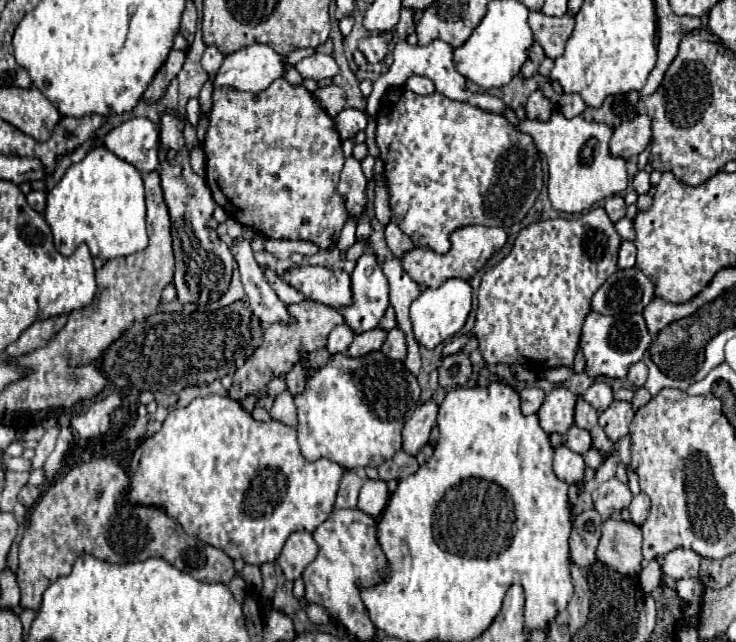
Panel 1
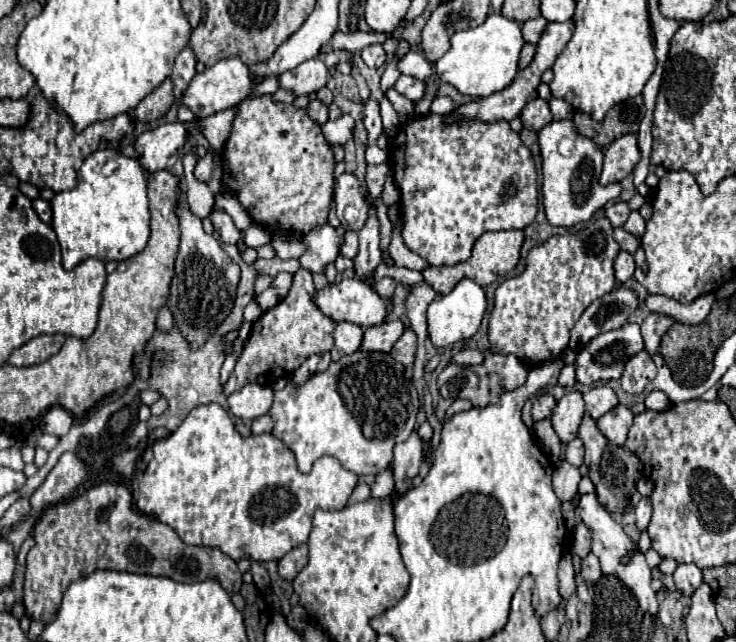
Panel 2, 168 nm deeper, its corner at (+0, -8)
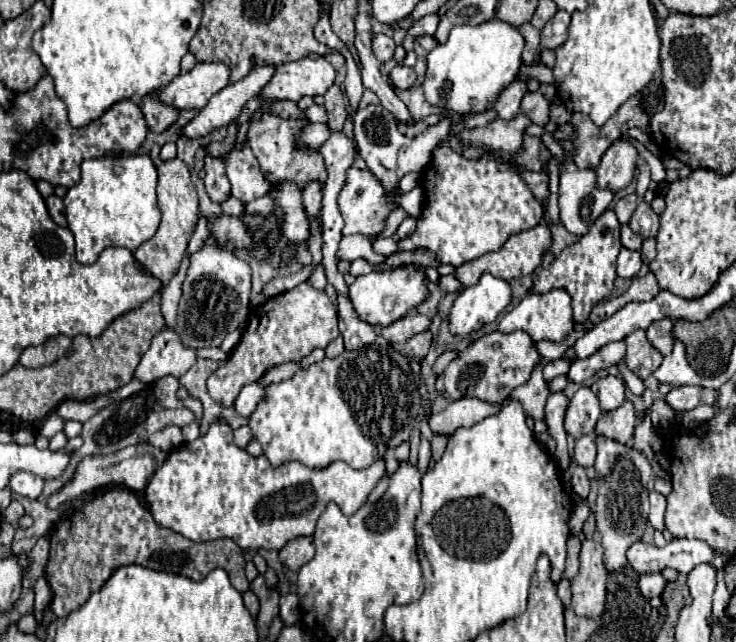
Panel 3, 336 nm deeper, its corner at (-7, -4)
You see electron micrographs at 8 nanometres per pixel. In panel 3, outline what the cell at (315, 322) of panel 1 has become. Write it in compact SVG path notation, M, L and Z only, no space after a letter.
M305 280L289 292L269 298L265 304L257 306L251 312L241 342L231 350L229 360L209 376L209 394L215 402L223 406L233 406L239 390L249 382L257 382L271 366L297 362L303 356L309 356L315 348L325 348L337 336L339 330L335 306L323 290L313 288L309 280Z

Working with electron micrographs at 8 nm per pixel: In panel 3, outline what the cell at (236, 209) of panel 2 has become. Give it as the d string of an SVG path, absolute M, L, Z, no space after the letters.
M245 144L243 150L231 150L225 158L227 178L231 182L231 196L249 204L255 198L265 196L271 190L271 184L259 170L257 158Z

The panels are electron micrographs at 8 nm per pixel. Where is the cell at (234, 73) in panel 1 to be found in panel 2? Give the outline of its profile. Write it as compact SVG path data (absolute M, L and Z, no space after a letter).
M226 58L226 60L220 60L214 66L206 68L202 74L196 74L192 78L192 82L188 84L188 88L184 90L180 102L186 108L190 108L196 116L206 118L206 116L222 112L230 106L240 104L252 92L252 88L254 88L254 82L248 72L248 66L240 58Z

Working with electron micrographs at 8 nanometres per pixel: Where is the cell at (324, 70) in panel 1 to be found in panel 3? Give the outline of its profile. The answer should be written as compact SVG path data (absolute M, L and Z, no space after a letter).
M303 58L277 66L271 82L261 90L265 100L293 100L301 96L323 96L335 82L335 70L325 58Z

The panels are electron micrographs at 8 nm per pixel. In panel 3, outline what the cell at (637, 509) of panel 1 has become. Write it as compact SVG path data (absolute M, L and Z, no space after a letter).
M649 492L651 510L649 510L649 522L655 530L663 530L663 514L665 514L665 496L659 492Z

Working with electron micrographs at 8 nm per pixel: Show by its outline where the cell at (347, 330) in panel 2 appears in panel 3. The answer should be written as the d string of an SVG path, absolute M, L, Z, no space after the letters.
M337 292L337 316L339 316L339 332L345 340L345 350L359 350L369 346L377 338L377 330L371 324L365 324L357 318L347 296Z

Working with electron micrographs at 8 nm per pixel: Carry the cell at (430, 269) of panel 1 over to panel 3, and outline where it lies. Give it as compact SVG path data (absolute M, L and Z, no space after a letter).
M539 224L531 230L523 230L523 232L517 232L513 236L509 236L509 240L495 252L487 252L485 256L481 258L475 258L467 264L461 264L455 268L453 276L463 284L463 286L473 286L481 274L489 272L493 274L495 278L503 278L503 280L513 280L513 278L523 278L527 274L531 274L539 264L541 264L541 256L545 250L549 250L551 246L551 232L545 224Z

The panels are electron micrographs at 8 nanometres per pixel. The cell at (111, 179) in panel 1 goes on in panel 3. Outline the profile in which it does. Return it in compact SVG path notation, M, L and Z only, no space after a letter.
M113 156L83 160L81 182L63 198L67 228L75 236L75 258L81 264L93 264L107 246L137 250L143 242L153 238L161 222L155 198L157 170L153 160L149 156L127 156L125 172L121 163L114 167L113 164Z

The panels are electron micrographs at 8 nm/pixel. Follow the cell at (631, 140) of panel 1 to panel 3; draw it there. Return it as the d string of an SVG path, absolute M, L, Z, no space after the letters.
M621 138L613 142L603 154L601 164L597 168L597 186L611 188L613 192L625 188L635 174L637 158L639 152L629 140Z

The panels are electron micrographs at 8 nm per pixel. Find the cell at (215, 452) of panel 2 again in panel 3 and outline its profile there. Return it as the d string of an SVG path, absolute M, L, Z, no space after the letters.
M225 420L211 422L207 434L201 434L193 442L177 446L167 460L157 468L153 478L145 488L145 498L153 512L157 524L171 528L193 542L209 542L217 538L233 538L243 550L265 548L281 550L289 540L299 536L311 536L315 532L315 522L329 502L339 504L345 516L357 512L357 508L367 502L369 492L375 488L379 478L385 474L385 462L375 460L365 470L355 470L345 462L333 462L321 470L307 468L301 462L285 462L273 468L265 456L251 456L247 450L233 442L233 430Z

